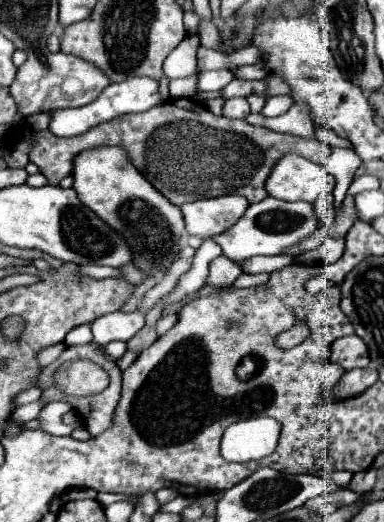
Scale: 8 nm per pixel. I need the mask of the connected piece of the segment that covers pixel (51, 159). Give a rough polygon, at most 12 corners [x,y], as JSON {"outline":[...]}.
{"outline":[[168,99],[76,137],[34,135],[50,185],[74,157],[120,145],[176,207],[268,193],[288,153],[330,145]]}

